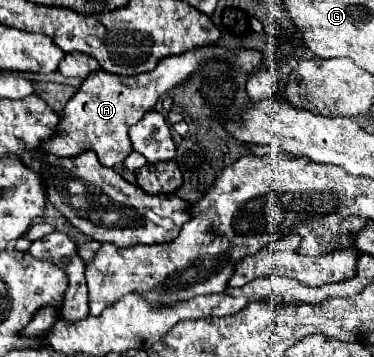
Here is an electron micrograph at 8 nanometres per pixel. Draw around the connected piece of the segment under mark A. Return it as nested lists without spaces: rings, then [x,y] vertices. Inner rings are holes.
[[[195,48],[177,56],[167,56],[159,60],[155,70],[135,74],[135,76],[117,76],[99,70],[97,74],[89,74],[89,78],[81,84],[81,88],[73,94],[73,98],[67,102],[63,116],[57,124],[57,132],[43,142],[43,150],[61,156],[61,158],[75,158],[83,154],[85,150],[93,150],[99,158],[99,162],[107,168],[113,168],[115,164],[121,164],[129,154],[129,128],[143,118],[145,112],[153,108],[153,104],[159,100],[161,94],[171,90],[171,86],[181,84],[193,70],[201,68],[205,60],[217,58],[217,56],[227,56],[229,62],[237,62],[241,66],[241,72],[253,72],[261,62],[263,54],[257,50],[237,50],[235,54],[225,54],[221,48]]]

